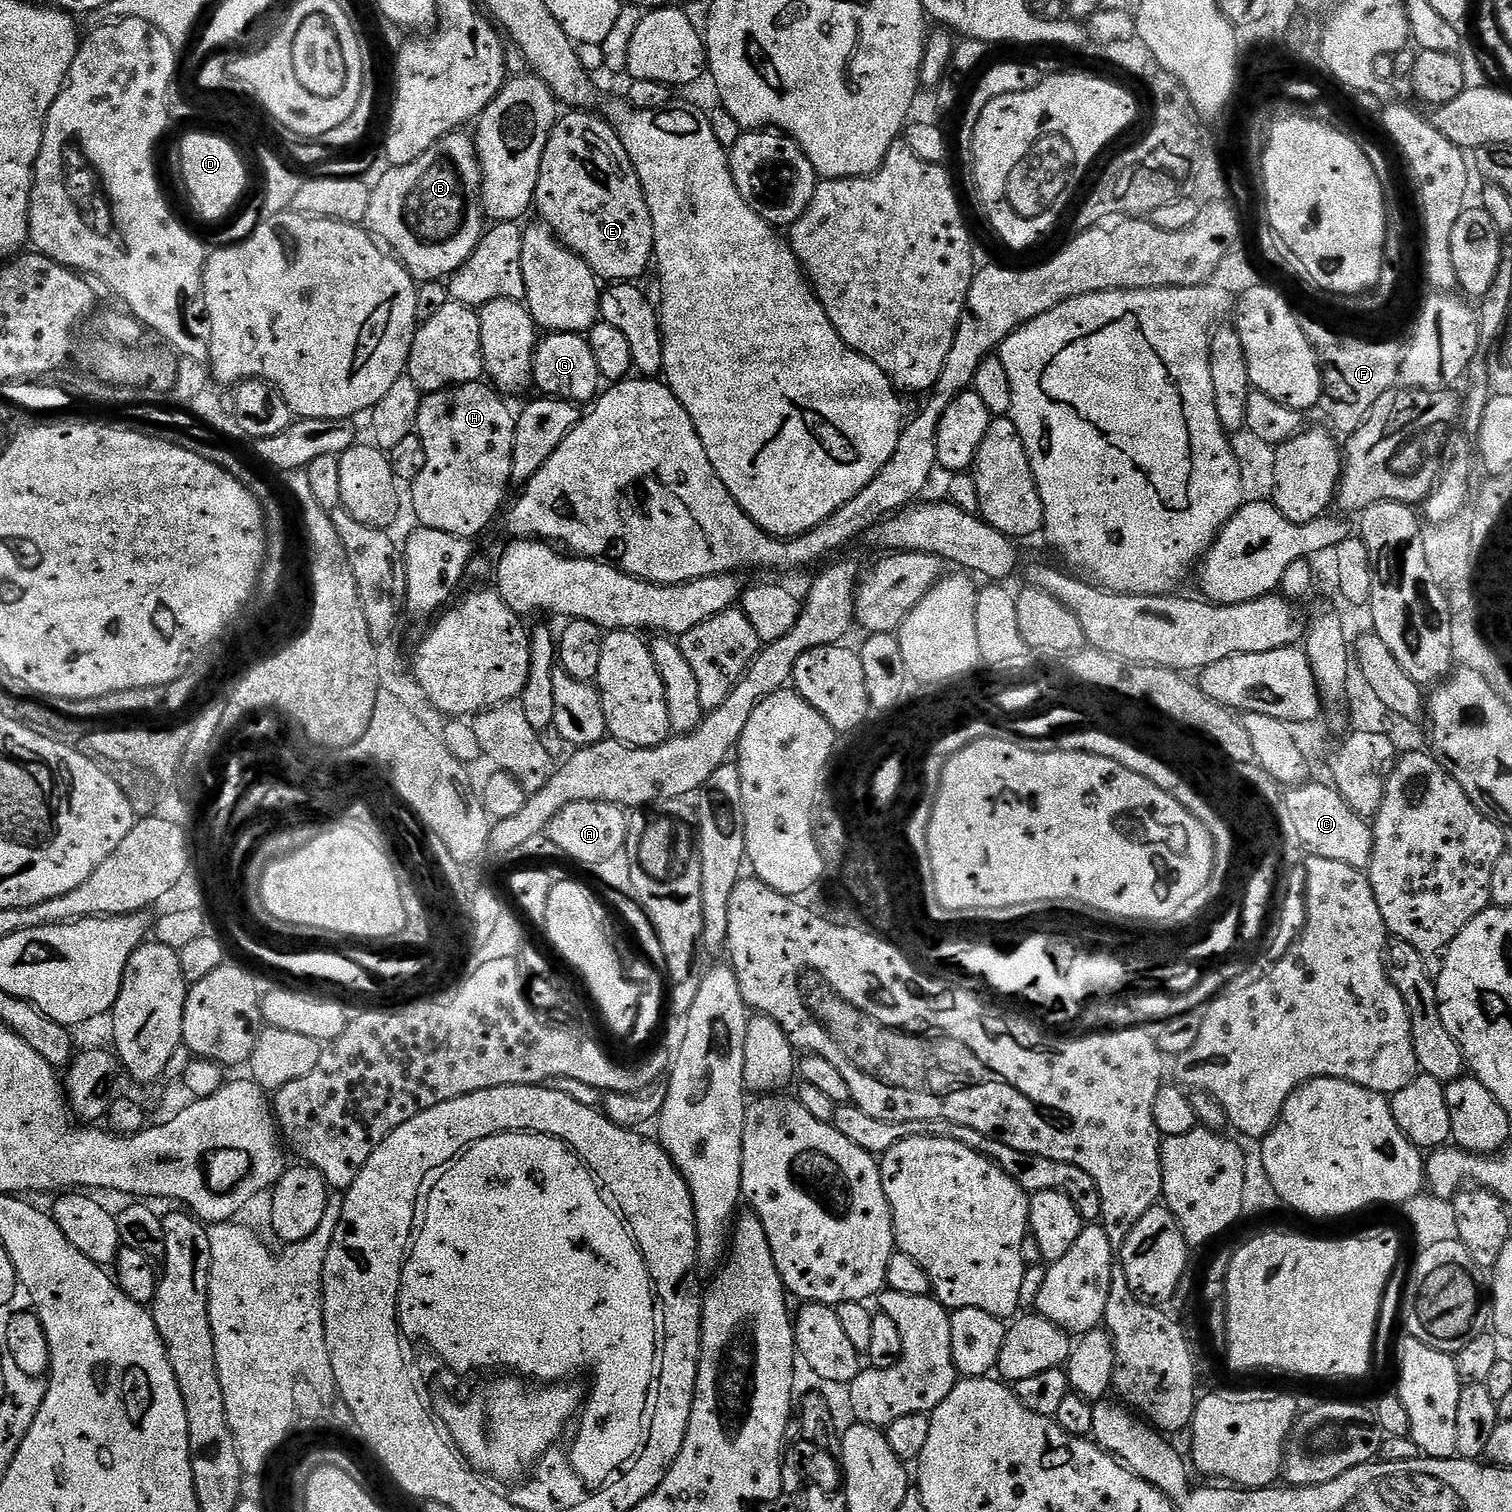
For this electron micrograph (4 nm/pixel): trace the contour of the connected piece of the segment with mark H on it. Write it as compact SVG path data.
M461 384L459 388L425 395L416 419L416 432L422 438L422 446L426 446L426 466L422 466L422 474L410 484L416 520L433 530L446 531L468 540L487 530L512 484L516 416L504 405L505 397L495 387L485 384Z

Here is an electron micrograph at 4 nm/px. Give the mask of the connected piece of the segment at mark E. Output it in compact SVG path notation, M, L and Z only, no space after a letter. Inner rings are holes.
M568 110L568 112L559 117L556 125L552 128L550 138L546 142L546 150L542 154L542 166L538 174L538 186L536 187L536 198L534 201L535 211L540 211L539 219L543 223L549 224L556 236L568 247L574 254L578 254L590 266L590 270L604 282L636 282L641 278L647 268L654 260L656 247L654 246L654 222L650 218L650 210L646 206L646 198L642 190L642 182L618 138L615 127L607 119L603 120L600 116L595 116L592 110Z

